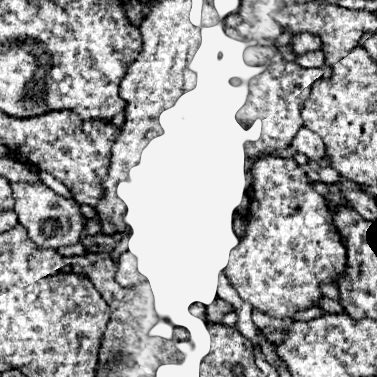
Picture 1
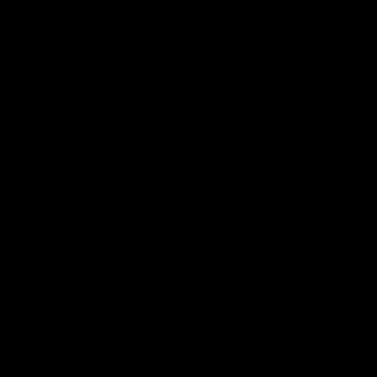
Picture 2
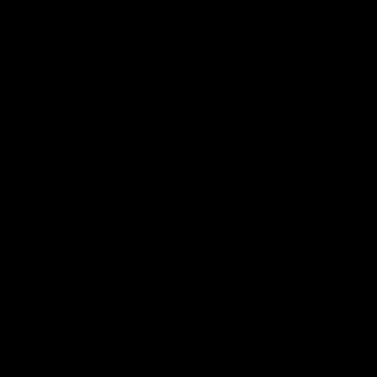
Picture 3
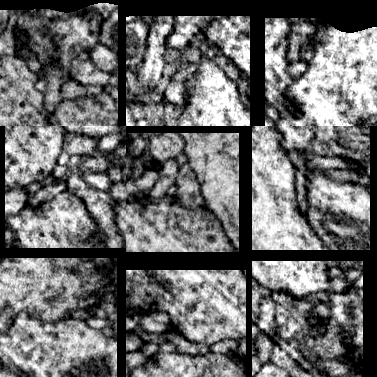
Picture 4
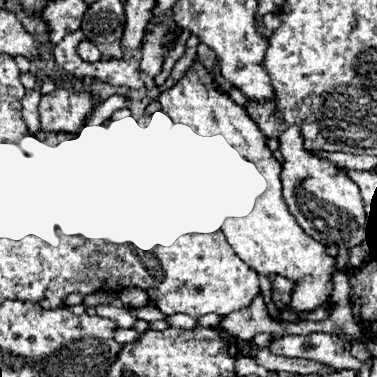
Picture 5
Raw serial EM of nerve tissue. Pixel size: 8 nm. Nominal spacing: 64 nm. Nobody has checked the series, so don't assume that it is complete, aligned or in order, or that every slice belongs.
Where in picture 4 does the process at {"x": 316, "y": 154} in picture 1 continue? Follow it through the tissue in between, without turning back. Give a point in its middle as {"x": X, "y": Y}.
{"x": 76, "y": 146}

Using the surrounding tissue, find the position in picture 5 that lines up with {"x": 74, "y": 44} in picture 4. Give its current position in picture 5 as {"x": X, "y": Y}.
{"x": 56, "y": 35}

